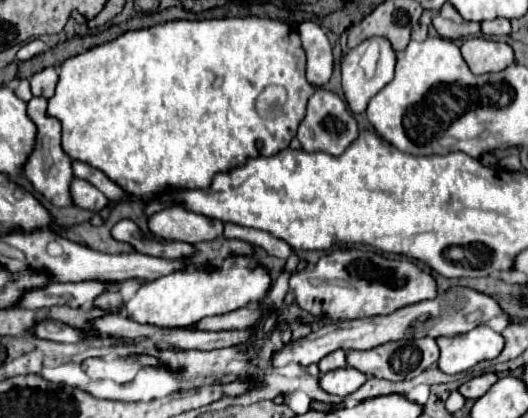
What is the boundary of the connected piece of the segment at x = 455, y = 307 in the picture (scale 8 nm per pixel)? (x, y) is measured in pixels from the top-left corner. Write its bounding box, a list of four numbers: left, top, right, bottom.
[273,286,503,368]

